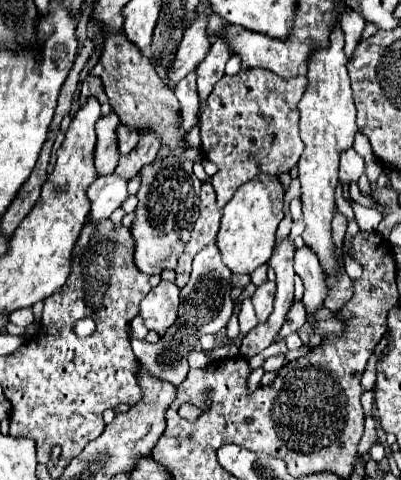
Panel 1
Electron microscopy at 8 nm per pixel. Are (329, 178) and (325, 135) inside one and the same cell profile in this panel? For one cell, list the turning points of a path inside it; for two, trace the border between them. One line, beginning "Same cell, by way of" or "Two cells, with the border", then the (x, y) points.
Same cell, by way of (321, 156)

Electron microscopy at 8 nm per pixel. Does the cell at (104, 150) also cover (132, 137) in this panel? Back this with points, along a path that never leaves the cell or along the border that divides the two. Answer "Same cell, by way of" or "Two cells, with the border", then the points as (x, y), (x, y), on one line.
Two cells, with the border (120, 155), (116, 140), (116, 130), (117, 127), (121, 124)

